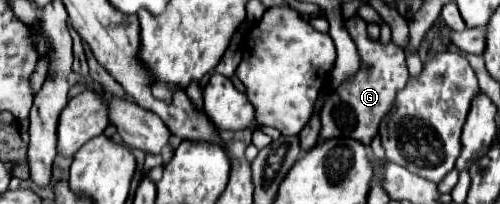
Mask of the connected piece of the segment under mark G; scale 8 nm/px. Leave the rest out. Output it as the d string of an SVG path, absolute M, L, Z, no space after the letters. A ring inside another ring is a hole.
M352 16L350 20L346 20L346 30L348 30L348 34L352 36L352 40L358 48L360 68L350 80L344 80L324 100L322 110L320 110L322 130L320 130L318 140L326 142L326 140L332 140L332 138L346 136L346 138L354 138L354 140L362 142L364 146L370 146L372 138L378 132L380 120L390 110L396 92L406 86L410 74L408 74L408 68L406 68L404 50L400 46L396 46L394 42L382 44L380 40L372 40L366 32L366 22L362 18Z

